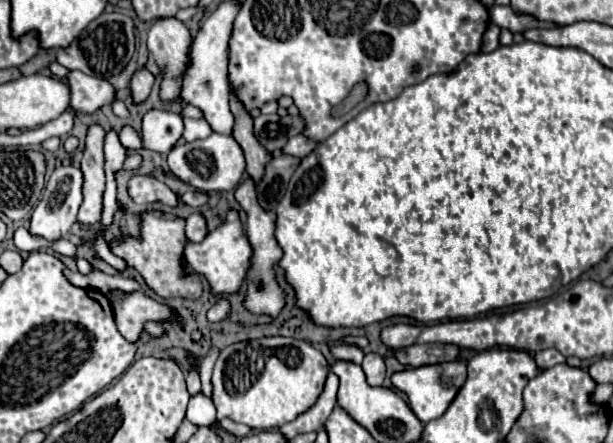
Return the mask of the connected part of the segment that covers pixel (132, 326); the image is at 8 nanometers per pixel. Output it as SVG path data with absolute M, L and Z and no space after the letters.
M128 293L124 299L114 299L112 295L108 295L108 299L112 301L112 307L114 307L116 325L130 343L138 343L142 327L150 319L160 323L176 321L178 327L184 327L184 321L174 313L170 305L166 305L164 301L146 297L144 293L142 297L138 297L138 293Z

